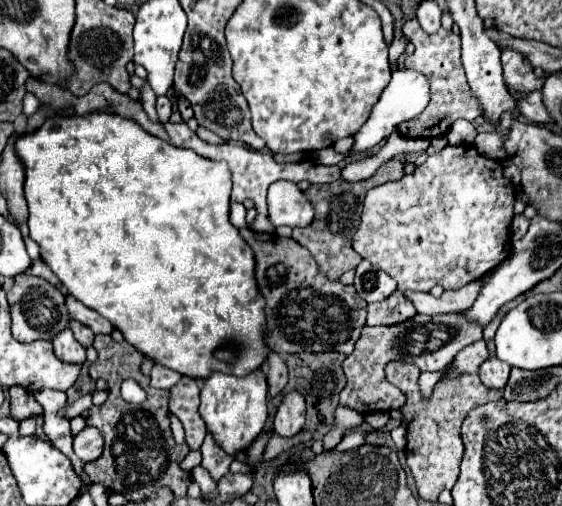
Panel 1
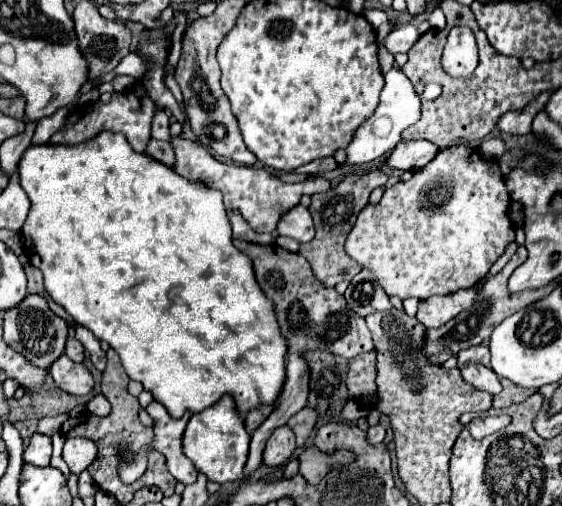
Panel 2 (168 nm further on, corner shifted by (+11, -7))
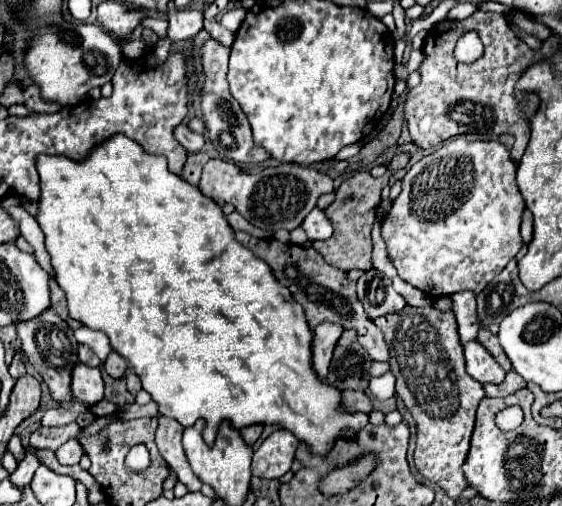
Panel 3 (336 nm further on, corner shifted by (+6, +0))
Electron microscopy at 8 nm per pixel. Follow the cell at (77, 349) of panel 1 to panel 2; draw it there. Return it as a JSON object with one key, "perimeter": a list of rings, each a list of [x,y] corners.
{"perimeter":[[[67,355],[57,359],[49,373],[55,379],[55,385],[69,395],[83,397],[93,391],[93,375],[89,373],[89,369],[85,365],[73,363],[71,359],[67,359]]]}

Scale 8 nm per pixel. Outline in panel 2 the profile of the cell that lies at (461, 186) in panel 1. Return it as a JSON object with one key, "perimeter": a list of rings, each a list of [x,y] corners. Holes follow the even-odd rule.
{"perimeter":[[[453,145],[439,151],[429,165],[417,169],[407,183],[397,183],[387,189],[377,205],[367,205],[357,217],[345,249],[357,263],[377,275],[377,281],[387,295],[397,295],[399,299],[429,299],[431,295],[449,295],[459,289],[471,289],[505,253],[505,247],[515,241],[509,205],[511,197],[503,183],[499,163],[485,159],[479,151],[473,153],[465,145]],[[439,197],[447,197],[447,201],[437,203]]]}

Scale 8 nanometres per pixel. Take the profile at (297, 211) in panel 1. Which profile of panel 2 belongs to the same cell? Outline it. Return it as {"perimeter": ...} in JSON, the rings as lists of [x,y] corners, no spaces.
{"perimeter":[[[303,205],[293,207],[293,211],[289,211],[289,215],[285,215],[285,219],[281,219],[277,233],[297,239],[299,243],[309,243],[315,237],[311,213]]]}

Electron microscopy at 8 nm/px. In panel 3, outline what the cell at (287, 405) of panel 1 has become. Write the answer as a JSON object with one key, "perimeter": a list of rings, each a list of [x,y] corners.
{"perimeter":[[[274,430],[254,452],[252,474],[262,478],[280,478],[294,462],[298,438],[290,430]]]}

